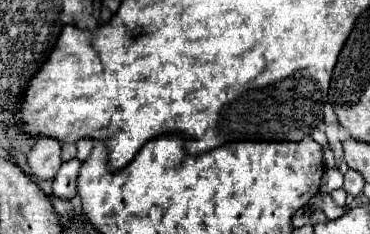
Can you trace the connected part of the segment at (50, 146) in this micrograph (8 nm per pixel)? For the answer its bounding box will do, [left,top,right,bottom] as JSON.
[27,137,63,181]

